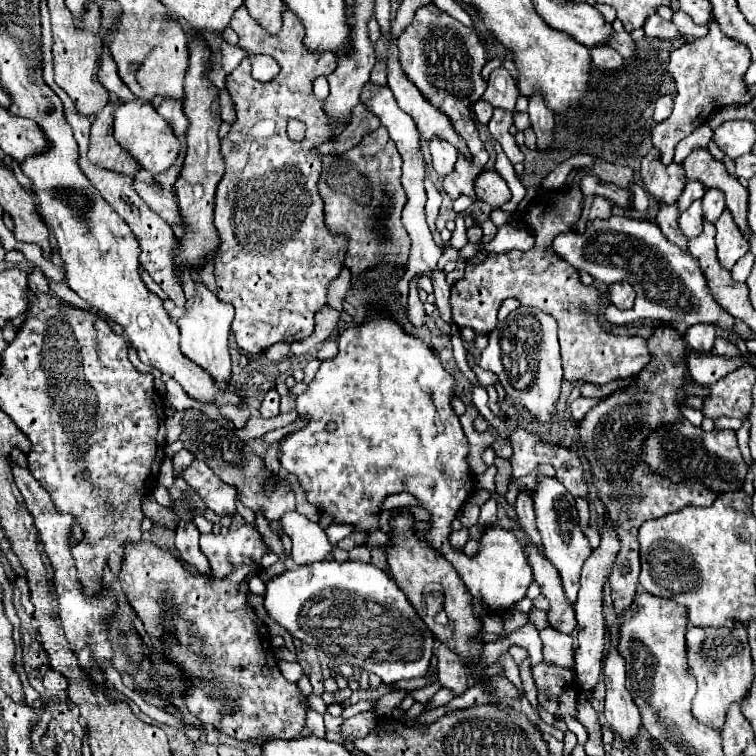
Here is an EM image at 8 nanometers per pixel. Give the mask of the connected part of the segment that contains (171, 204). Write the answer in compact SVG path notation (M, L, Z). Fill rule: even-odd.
M133 180L133 186L137 194L147 202L147 206L157 212L165 222L169 224L181 224L179 220L179 206L175 202L175 194L171 190L161 188L159 184L145 184L139 180Z

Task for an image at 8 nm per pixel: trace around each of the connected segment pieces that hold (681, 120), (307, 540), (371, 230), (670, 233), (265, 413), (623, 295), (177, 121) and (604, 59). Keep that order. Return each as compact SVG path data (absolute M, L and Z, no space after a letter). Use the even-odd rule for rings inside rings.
M715 20L709 24L709 34L705 38L697 38L671 52L669 72L677 84L675 106L665 122L653 126L653 146L659 148L663 164L671 164L677 142L691 134L699 124L703 124L715 110L733 102L747 104L753 100L753 96L747 94L747 84L743 82L749 60L751 56L747 54L747 48L739 46L739 42L731 42L731 38L719 30Z
M287 512L281 518L281 522L283 522L285 534L293 540L291 556L293 556L295 564L305 566L305 564L321 562L331 556L333 546L327 538L325 530L319 524L311 522L309 518L305 518L299 512Z
M385 127L368 133L353 150L343 156L323 156L323 174L319 192L325 202L325 222L335 234L349 236L349 252L345 266L355 274L373 270L379 264L403 266L409 256L409 238L401 224L401 208L405 206L405 190L399 182L401 158L395 142ZM377 160L377 174L367 174L367 164ZM389 206L389 216L381 218Z
M677 202L673 204L659 204L659 214L657 214L657 226L661 228L661 232L665 234L665 238L673 244L677 244L679 248L687 250L687 238L683 236L683 232L677 226L677 218L679 218L679 210L677 210Z
M269 390L261 408L259 408L259 414L261 418L273 418L279 414L279 394L277 390Z
M619 282L619 284L611 284L607 288L607 300L617 306L619 310L629 310L633 308L635 302L635 290L631 284L627 282Z
M167 98L167 102L163 102L157 112L173 126L175 134L181 136L185 134L185 130L189 128L189 120L187 116L183 114L183 100L173 100L173 98Z
M597 46L591 48L593 64L601 70L617 70L623 64L623 58L611 46Z

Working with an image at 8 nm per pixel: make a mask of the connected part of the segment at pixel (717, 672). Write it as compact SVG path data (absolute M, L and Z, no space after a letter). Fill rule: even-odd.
M739 624L735 628L687 628L687 646L689 646L689 658L691 658L691 672L697 678L699 690L693 698L693 716L715 728L723 728L723 718L727 714L727 706L733 702L743 702L747 696L747 686L753 682L753 664L751 664L751 652L747 644L747 632L745 626Z

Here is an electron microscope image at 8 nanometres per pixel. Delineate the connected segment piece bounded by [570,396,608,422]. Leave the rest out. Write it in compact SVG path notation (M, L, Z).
M605 396L603 398L585 398L585 397L579 397L571 403L570 405L570 411L573 416L573 418L579 422L583 419L583 417L586 415L586 413L591 410L593 406L595 406L599 401L603 400L608 396Z

